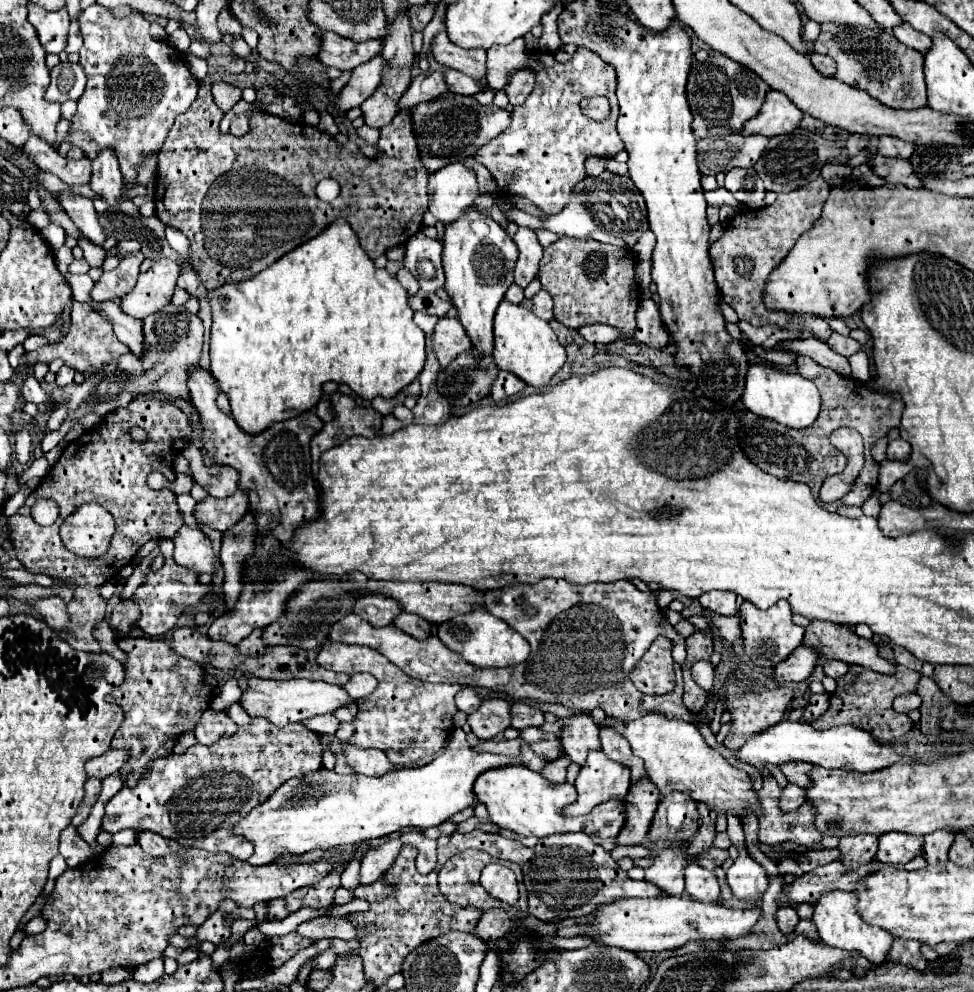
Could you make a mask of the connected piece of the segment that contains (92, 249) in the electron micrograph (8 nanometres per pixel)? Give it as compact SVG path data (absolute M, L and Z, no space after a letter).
M80 240L78 246L84 250L84 258L88 260L88 264L90 264L92 268L102 268L102 264L104 264L104 260L106 260L104 248L96 248L96 246L94 246L92 242L88 242L88 240Z

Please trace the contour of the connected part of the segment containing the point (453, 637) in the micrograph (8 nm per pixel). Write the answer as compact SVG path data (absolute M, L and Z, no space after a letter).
M470 612L460 614L450 622L444 622L438 626L438 638L458 652L466 662L478 666L478 668L506 668L516 666L530 654L530 644L526 638L522 638L518 632L514 632L506 622L492 616L490 612Z

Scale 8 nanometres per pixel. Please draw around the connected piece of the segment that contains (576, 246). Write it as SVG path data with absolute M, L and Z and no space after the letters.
M560 236L544 248L538 280L554 298L554 318L562 326L576 330L586 324L608 324L622 332L622 340L632 340L640 294L634 280L634 254L630 250L602 244L594 238Z

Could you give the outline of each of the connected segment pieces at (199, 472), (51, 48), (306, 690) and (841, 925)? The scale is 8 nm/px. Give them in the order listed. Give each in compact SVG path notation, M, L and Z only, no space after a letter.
M192 442L188 448L182 450L182 454L188 458L192 470L192 478L214 498L226 498L232 496L238 490L238 476L234 468L220 468L212 466L208 468L203 462L202 452Z
M28 4L28 20L36 28L40 44L48 54L60 54L68 38L68 12L48 12L36 4Z
M248 678L248 688L240 696L240 706L248 712L250 718L264 716L278 728L284 728L290 722L304 722L318 714L332 714L336 708L354 702L344 688L326 684L326 682L310 682L310 680L262 680Z
M830 892L826 896L822 896L818 900L818 904L814 906L814 916L812 922L818 928L818 934L822 938L824 944L832 946L832 948L840 948L840 950L854 950L860 952L860 956L864 956L866 960L870 960L876 966L882 966L888 958L888 952L892 948L892 940L894 936L884 932L882 928L876 926L868 926L864 924L864 920L860 920L858 912L856 912L856 894L854 892Z

